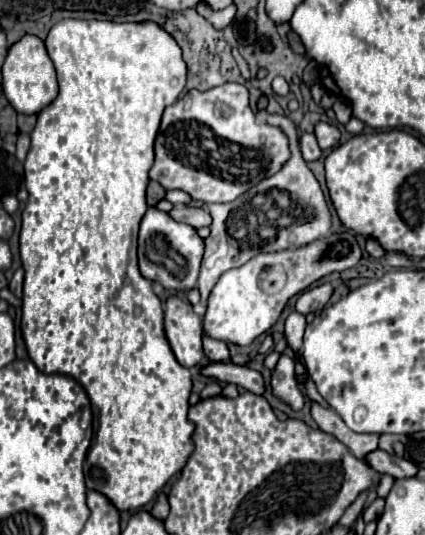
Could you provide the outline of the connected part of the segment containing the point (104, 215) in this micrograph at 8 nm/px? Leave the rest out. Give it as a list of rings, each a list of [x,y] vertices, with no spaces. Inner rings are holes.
[[[61,20],[57,22],[47,40],[45,40],[47,52],[55,64],[57,70],[57,82],[59,82],[59,96],[41,110],[37,118],[37,126],[31,132],[31,150],[25,160],[25,182],[29,190],[29,200],[23,210],[23,226],[21,226],[21,262],[25,268],[25,284],[23,284],[23,320],[21,330],[27,344],[29,358],[35,362],[35,366],[45,374],[67,374],[75,378],[89,394],[93,412],[95,412],[95,438],[91,442],[91,448],[87,452],[83,470],[85,470],[85,482],[89,490],[95,490],[109,498],[109,502],[119,512],[137,512],[147,502],[151,502],[159,490],[167,484],[171,476],[183,470],[187,464],[187,458],[193,452],[193,432],[195,424],[189,422],[189,394],[191,394],[191,372],[189,368],[181,366],[171,350],[171,344],[165,336],[163,326],[163,304],[153,292],[153,284],[141,276],[137,268],[137,230],[139,222],[147,210],[145,202],[145,190],[149,184],[149,170],[155,160],[153,144],[157,138],[161,114],[167,106],[171,106],[181,90],[185,88],[185,76],[187,66],[181,58],[181,48],[177,42],[167,34],[163,28],[159,28],[153,22],[139,22],[139,24],[115,24],[107,20]]]

